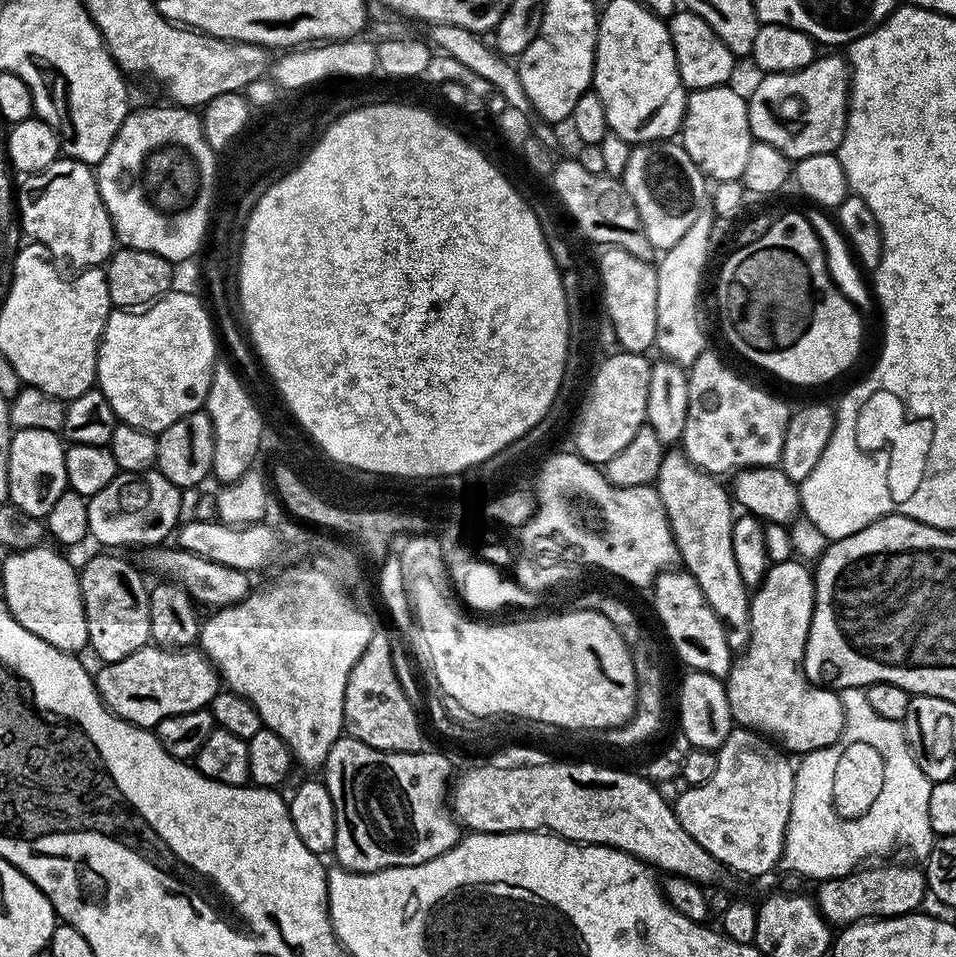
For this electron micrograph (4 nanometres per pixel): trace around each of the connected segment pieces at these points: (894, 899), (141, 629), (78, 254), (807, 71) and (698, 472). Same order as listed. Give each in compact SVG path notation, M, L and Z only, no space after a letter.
M880 862L877 868L868 868L872 866L860 866L857 867L856 871L849 872L848 875L839 877L835 880L822 880L819 881L818 887L820 888L817 892L814 892L814 899L816 901L816 907L820 909L820 912L824 915L824 919L828 921L829 925L832 926L847 926L850 924L856 924L860 920L875 920L877 918L883 918L885 916L907 916L908 913L917 911L921 907L920 903L923 902L924 896L926 900L926 881L924 873L919 867L907 868L904 864L884 864L888 862Z
M120 554L92 556L79 569L80 593L84 599L88 648L96 651L97 661L118 662L134 650L143 648L150 640L149 585L140 572Z
M61 158L46 170L25 175L23 180L24 185L18 188L18 224L24 227L27 239L39 244L57 265L69 264L72 270L101 267L112 255L118 237L100 197L95 171L80 160Z
M817 55L810 66L797 72L769 72L759 77L756 89L748 100L746 115L752 131L752 140L766 142L774 150L782 150L789 160L795 162L810 158L810 154L835 152L840 147L846 122L848 121L848 89L850 87L850 69L843 55Z
M668 450L665 451L662 458L654 487L662 498L662 506L666 510L668 525L672 527L672 540L676 544L679 563L697 580L710 609L724 624L730 648L743 650L748 645L748 635L750 634L750 610L752 609L750 588L744 583L742 574L738 574L738 562L734 562L734 542L732 541L734 501L729 489L725 485L723 488L719 482L721 481L715 475L709 475L698 465L692 464L683 451Z

